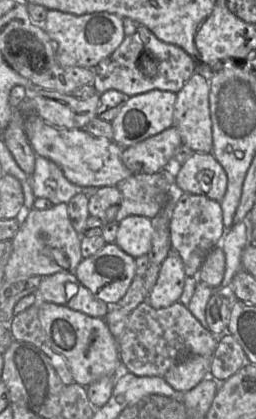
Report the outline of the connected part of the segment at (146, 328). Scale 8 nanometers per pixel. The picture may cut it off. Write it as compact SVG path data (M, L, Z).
M144 301L128 316L124 332L118 341L119 357L124 369L136 376L164 377L171 367L189 356L212 358L218 337L204 328L179 301L162 309L154 309Z

